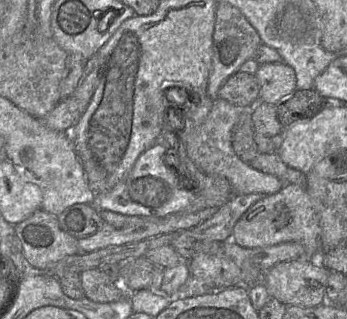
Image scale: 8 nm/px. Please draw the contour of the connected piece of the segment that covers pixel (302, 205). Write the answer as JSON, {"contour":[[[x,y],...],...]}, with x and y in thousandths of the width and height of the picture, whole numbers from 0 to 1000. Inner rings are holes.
{"contour":[[[821,577],[798,605],[767,611],[720,649],[677,702],[663,749],[718,781],[856,759],[905,796],[922,784],[922,743],[916,665],[882,592]]]}

